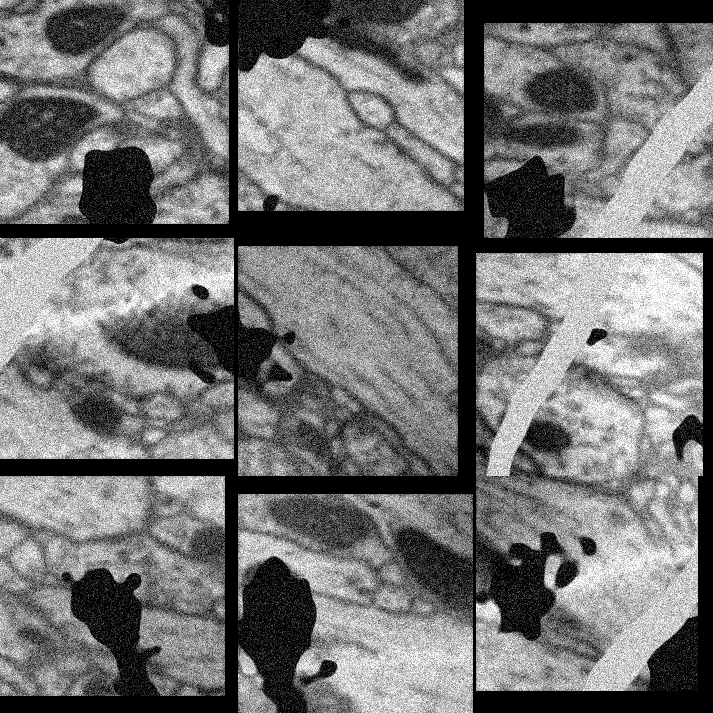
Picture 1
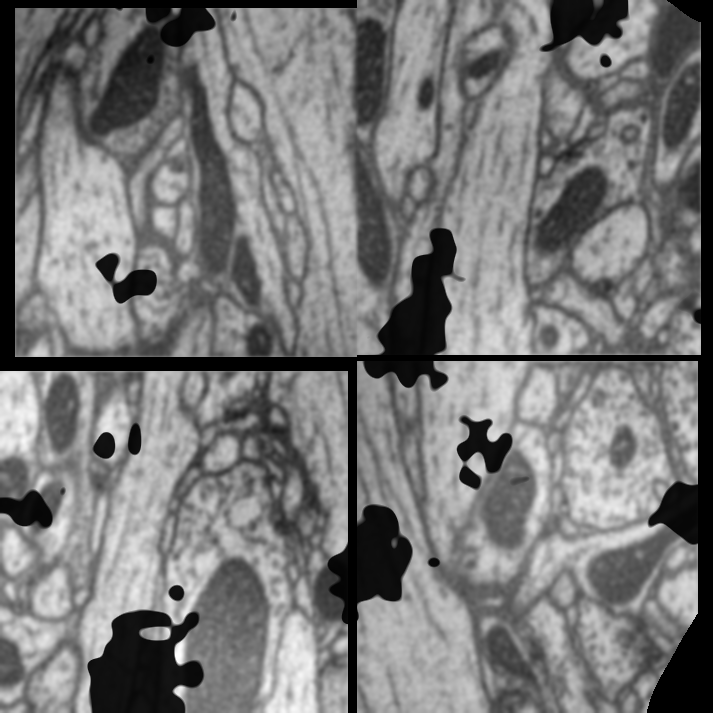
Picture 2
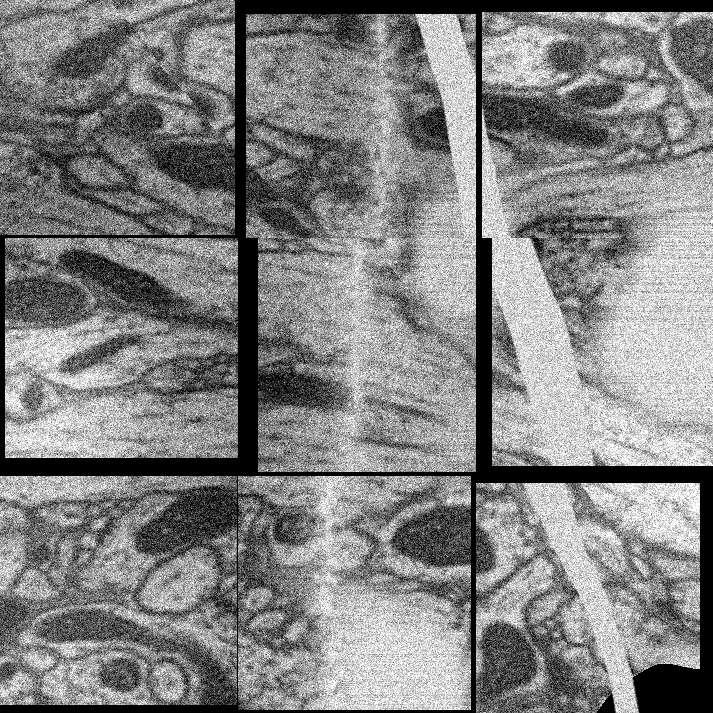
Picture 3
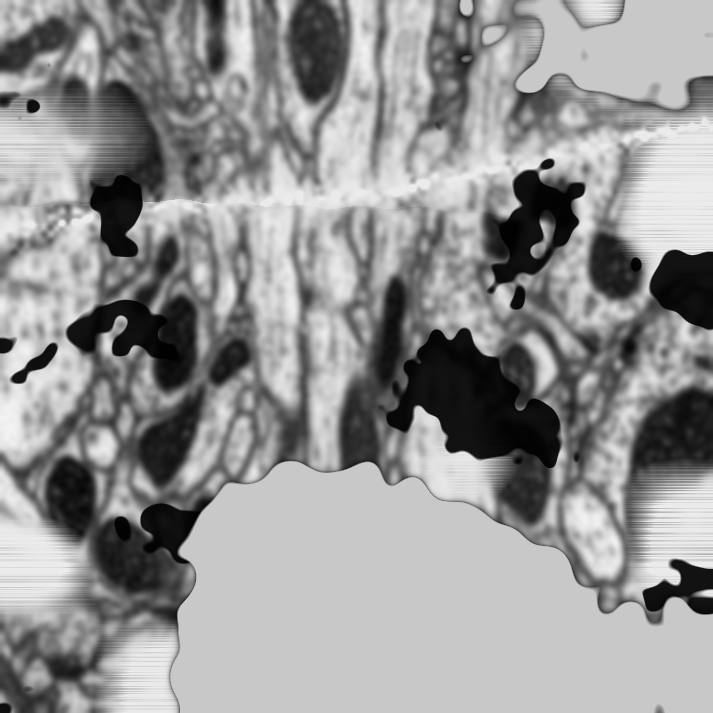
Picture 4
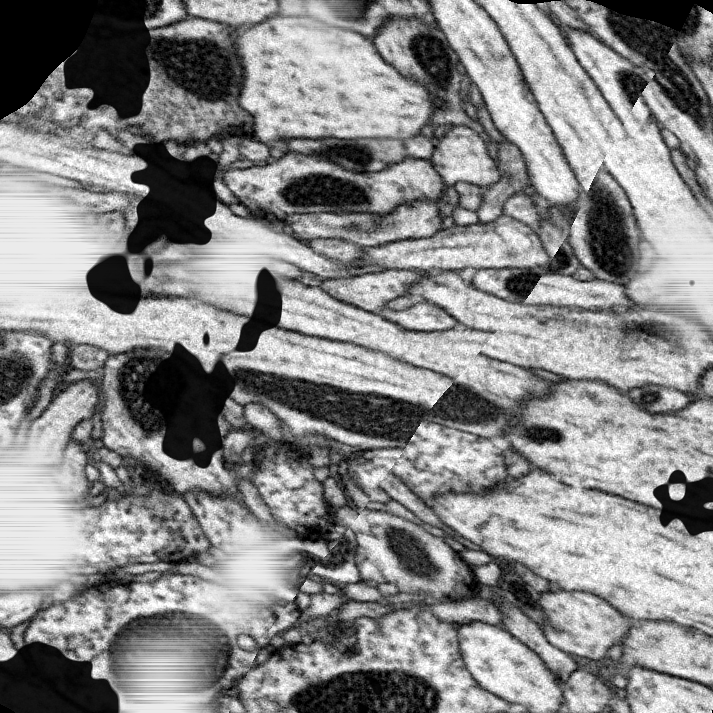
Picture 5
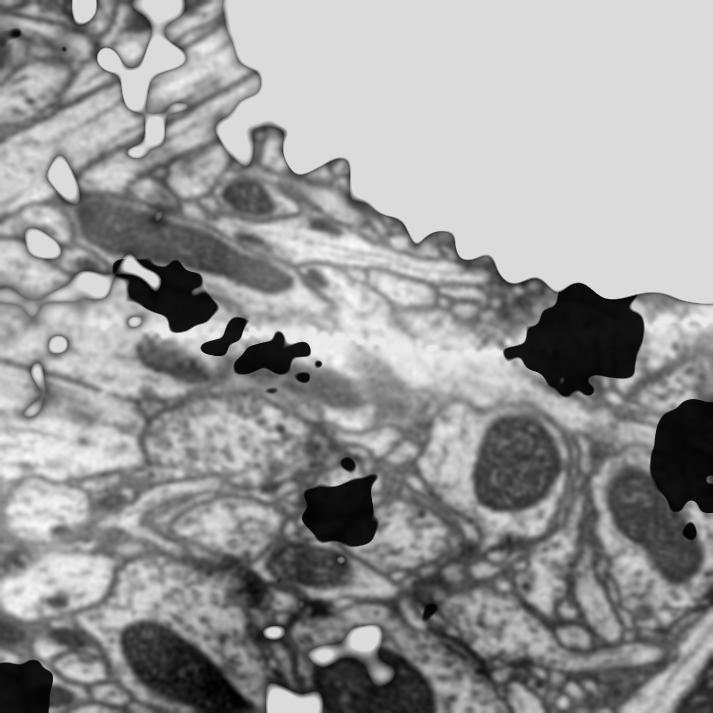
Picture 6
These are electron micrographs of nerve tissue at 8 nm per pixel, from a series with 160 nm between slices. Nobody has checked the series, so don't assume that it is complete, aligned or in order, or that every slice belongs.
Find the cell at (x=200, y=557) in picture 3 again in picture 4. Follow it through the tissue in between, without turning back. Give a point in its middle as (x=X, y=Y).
(x=590, y=527)

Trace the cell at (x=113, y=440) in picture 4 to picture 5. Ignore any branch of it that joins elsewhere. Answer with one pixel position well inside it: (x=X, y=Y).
(x=460, y=154)

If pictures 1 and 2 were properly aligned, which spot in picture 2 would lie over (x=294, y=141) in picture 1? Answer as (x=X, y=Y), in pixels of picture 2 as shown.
(x=305, y=35)

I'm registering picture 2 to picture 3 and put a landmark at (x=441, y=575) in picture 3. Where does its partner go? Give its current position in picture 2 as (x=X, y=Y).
(x=544, y=499)

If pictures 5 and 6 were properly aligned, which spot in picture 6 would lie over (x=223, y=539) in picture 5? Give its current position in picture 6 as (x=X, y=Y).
(x=378, y=563)

